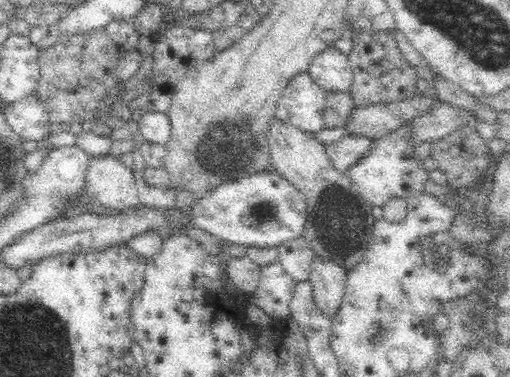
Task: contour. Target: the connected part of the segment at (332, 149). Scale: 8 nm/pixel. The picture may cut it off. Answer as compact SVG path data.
M354 133L343 136L338 142L327 145L330 161L338 170L345 172L364 156L368 156L375 140L376 138Z

